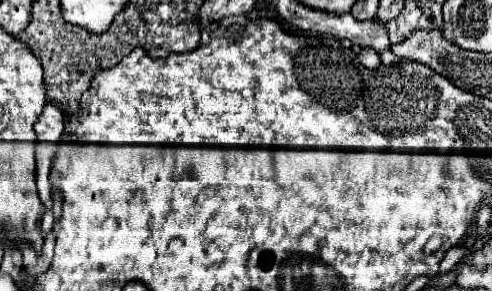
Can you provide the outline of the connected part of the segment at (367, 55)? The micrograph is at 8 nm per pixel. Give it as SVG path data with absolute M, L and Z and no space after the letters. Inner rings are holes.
M361 49L357 57L359 57L361 65L365 65L367 69L377 69L377 67L381 65L379 55L377 55L377 51L373 51L373 49Z

